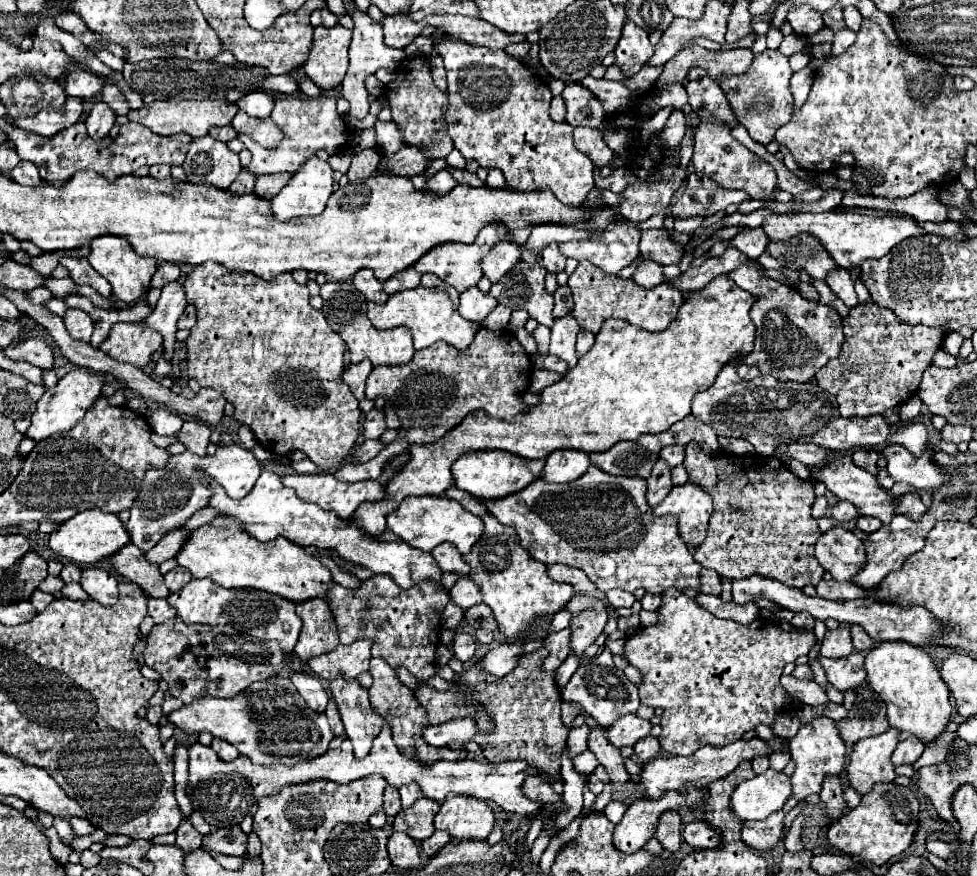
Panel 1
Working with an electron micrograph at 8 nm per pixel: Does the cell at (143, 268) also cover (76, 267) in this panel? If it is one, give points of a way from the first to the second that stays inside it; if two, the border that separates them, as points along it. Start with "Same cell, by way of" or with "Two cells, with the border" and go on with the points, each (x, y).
Two cells, with the border (87, 258), (93, 269), (107, 279), (109, 285), (111, 285), (112, 294)

